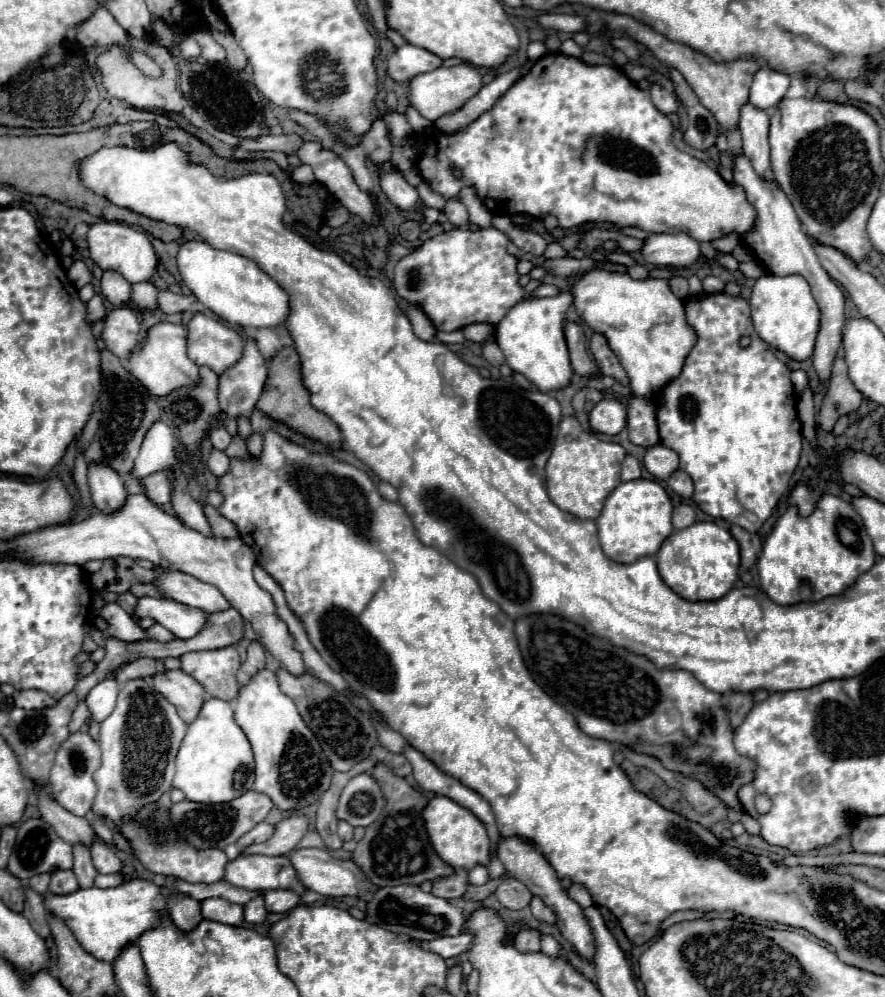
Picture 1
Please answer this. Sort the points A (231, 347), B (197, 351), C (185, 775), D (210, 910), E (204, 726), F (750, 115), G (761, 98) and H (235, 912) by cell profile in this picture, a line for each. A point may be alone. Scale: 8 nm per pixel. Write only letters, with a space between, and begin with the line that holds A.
A B
C E
D H
F
G

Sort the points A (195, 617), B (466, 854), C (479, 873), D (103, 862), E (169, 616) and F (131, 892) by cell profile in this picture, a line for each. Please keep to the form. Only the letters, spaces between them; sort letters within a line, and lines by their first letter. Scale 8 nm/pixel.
A E
B
C
D
F

